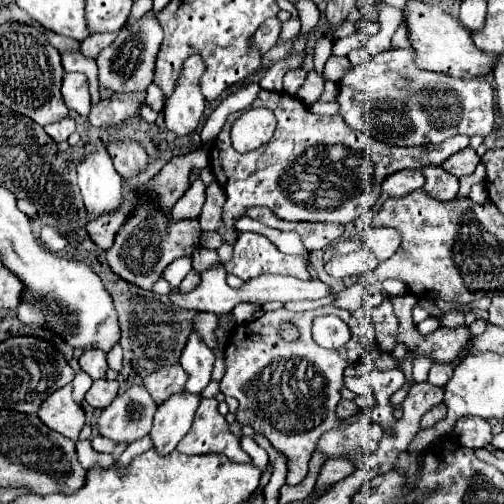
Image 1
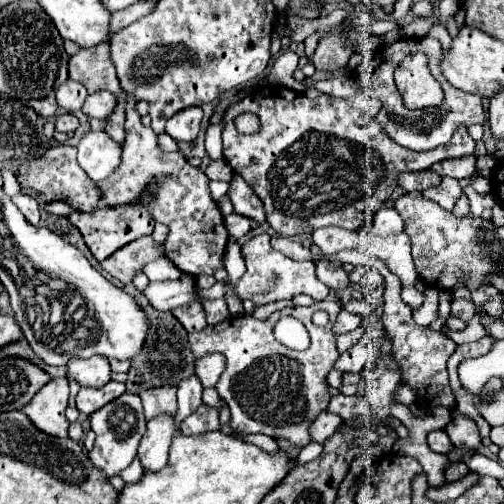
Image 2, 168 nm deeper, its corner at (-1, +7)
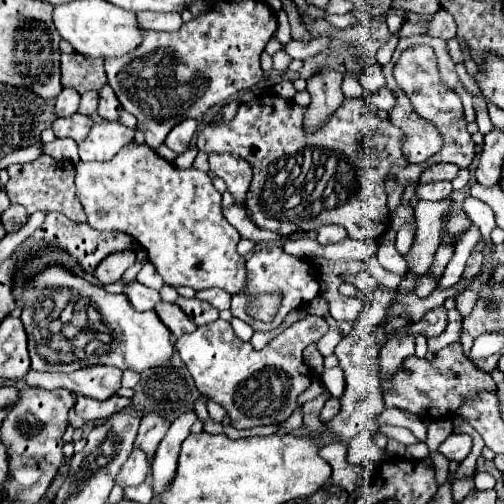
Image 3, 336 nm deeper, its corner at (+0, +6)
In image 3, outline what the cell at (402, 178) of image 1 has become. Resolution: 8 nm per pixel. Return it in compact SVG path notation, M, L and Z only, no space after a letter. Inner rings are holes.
M433 182L433 184L419 184L417 196L423 200L445 200L453 192L451 182Z

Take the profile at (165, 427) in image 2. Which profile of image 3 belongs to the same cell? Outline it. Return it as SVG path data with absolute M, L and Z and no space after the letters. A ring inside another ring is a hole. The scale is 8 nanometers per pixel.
M133 448L129 460L121 466L117 478L115 478L115 484L121 486L121 488L127 488L127 486L137 486L141 482L147 480L151 472L151 464L149 464L149 458L139 450L139 448Z

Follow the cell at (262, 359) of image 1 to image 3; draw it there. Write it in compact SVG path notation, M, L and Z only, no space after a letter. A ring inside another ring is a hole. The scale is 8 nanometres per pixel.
M307 316L273 338L265 348L255 350L251 342L243 342L235 336L233 328L225 320L199 326L195 332L177 338L175 348L191 372L201 394L219 402L229 418L231 426L253 428L261 424L281 424L297 408L297 398L311 384L311 370L303 362L303 348L317 342L327 332L327 320Z

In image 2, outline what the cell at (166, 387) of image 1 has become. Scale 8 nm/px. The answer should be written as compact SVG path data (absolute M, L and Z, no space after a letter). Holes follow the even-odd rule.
M158 387L158 389L146 389L140 393L146 419L152 419L160 413L176 413L176 387Z

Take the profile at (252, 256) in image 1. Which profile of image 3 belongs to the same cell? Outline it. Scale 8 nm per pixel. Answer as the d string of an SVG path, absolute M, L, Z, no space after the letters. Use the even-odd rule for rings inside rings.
M265 246L257 252L251 254L251 258L247 260L247 288L249 292L253 294L259 294L259 292L279 292L283 296L283 302L281 302L281 308L279 308L279 314L273 322L265 324L265 322L257 322L255 318L251 318L249 314L245 314L245 298L243 294L237 294L233 296L231 300L231 314L243 322L247 322L253 330L273 330L277 328L285 316L293 310L293 308L301 308L305 306L307 302L311 302L317 294L319 294L319 278L315 276L315 270L313 270L313 264L307 262L307 260L301 260L301 258L295 258L291 254L287 254L281 246Z

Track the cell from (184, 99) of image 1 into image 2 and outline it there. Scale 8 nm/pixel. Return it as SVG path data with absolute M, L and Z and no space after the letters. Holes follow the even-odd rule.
M190 107L182 109L182 113L176 113L166 123L166 133L176 141L194 141L200 131L202 121L202 107Z

